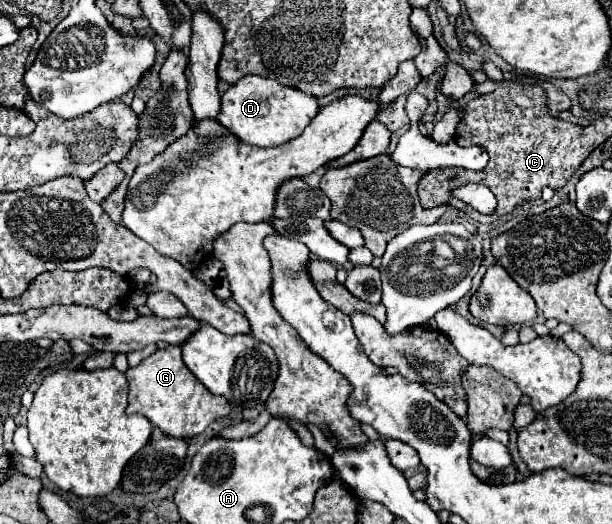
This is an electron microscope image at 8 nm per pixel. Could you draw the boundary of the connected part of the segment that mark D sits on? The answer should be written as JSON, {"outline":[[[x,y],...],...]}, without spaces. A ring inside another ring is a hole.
{"outline":[[[246,75],[238,83],[230,85],[220,97],[220,113],[216,119],[240,141],[256,147],[272,147],[298,137],[318,113],[318,109],[318,97],[308,97],[308,93],[284,87],[274,79]]]}

